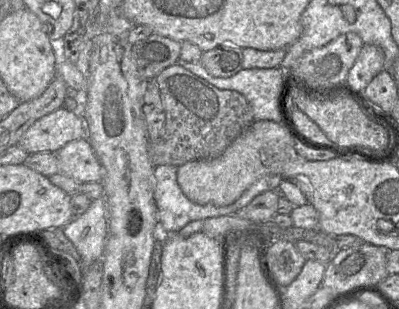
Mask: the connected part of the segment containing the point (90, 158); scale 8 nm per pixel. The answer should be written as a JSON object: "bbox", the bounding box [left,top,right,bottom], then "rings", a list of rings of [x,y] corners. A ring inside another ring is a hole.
{"bbox":[56,139,103,183],"rings":[[[88,139],[71,141],[56,155],[59,174],[79,183],[101,182],[103,168]]]}

